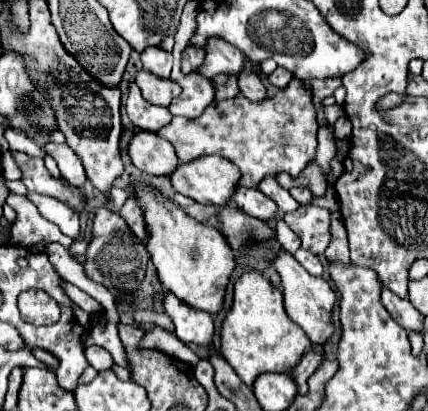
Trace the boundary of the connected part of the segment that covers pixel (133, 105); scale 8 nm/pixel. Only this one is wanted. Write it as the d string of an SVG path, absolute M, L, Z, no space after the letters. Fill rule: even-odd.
M131 83L131 89L129 89L127 115L135 127L139 127L143 131L153 131L153 133L157 133L161 127L165 127L173 119L173 115L165 107L147 103L141 97L141 91L135 83Z

